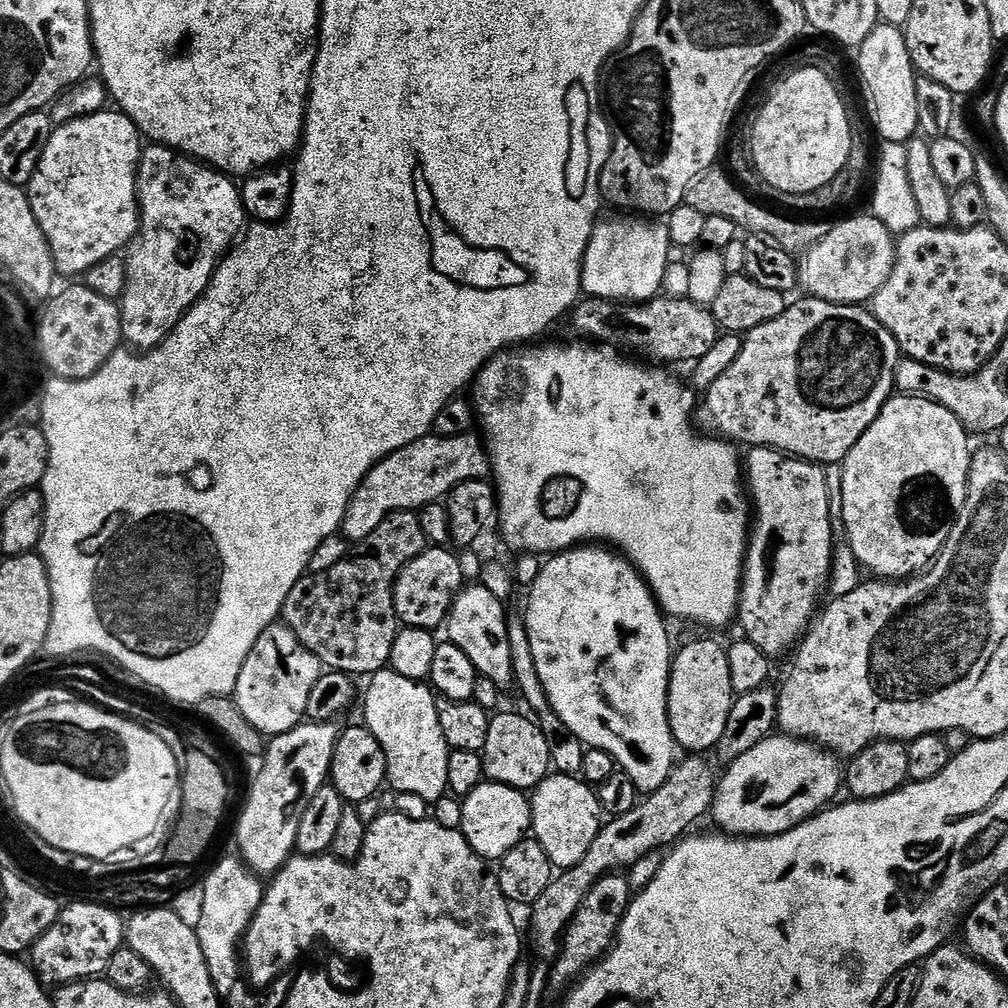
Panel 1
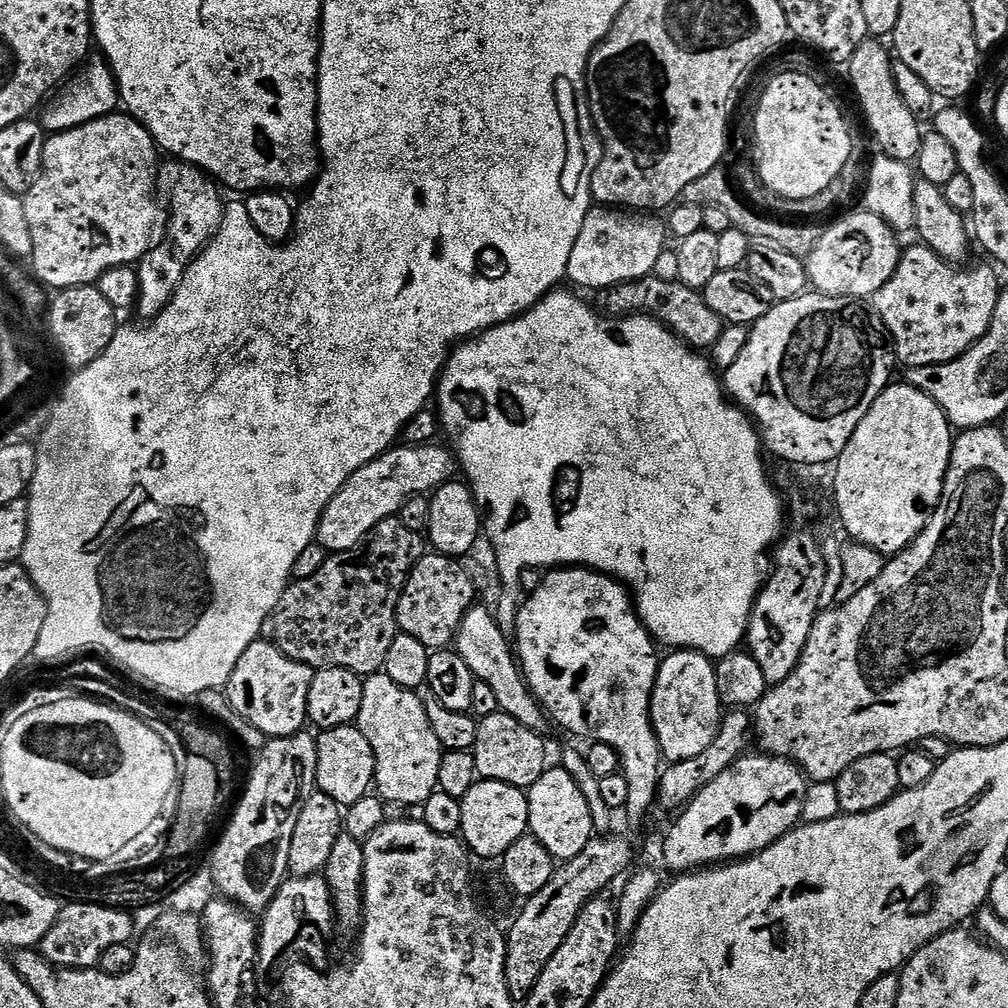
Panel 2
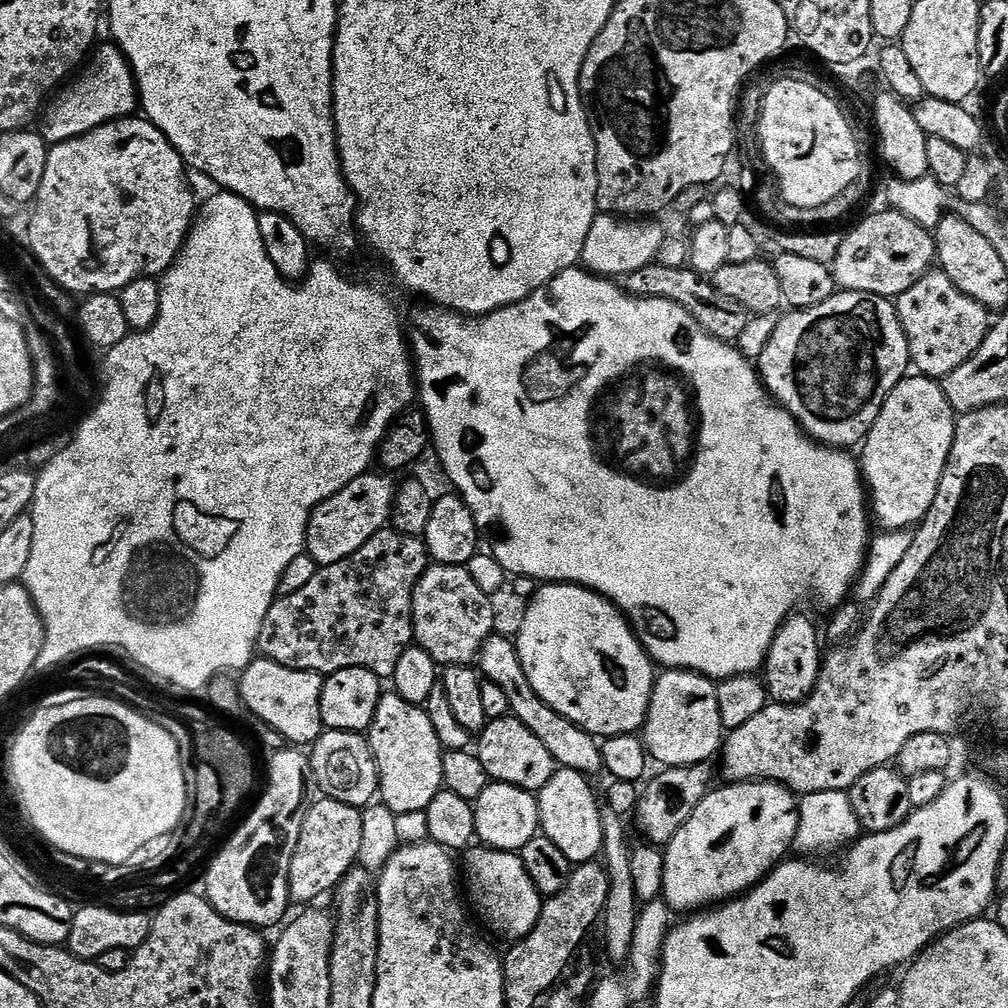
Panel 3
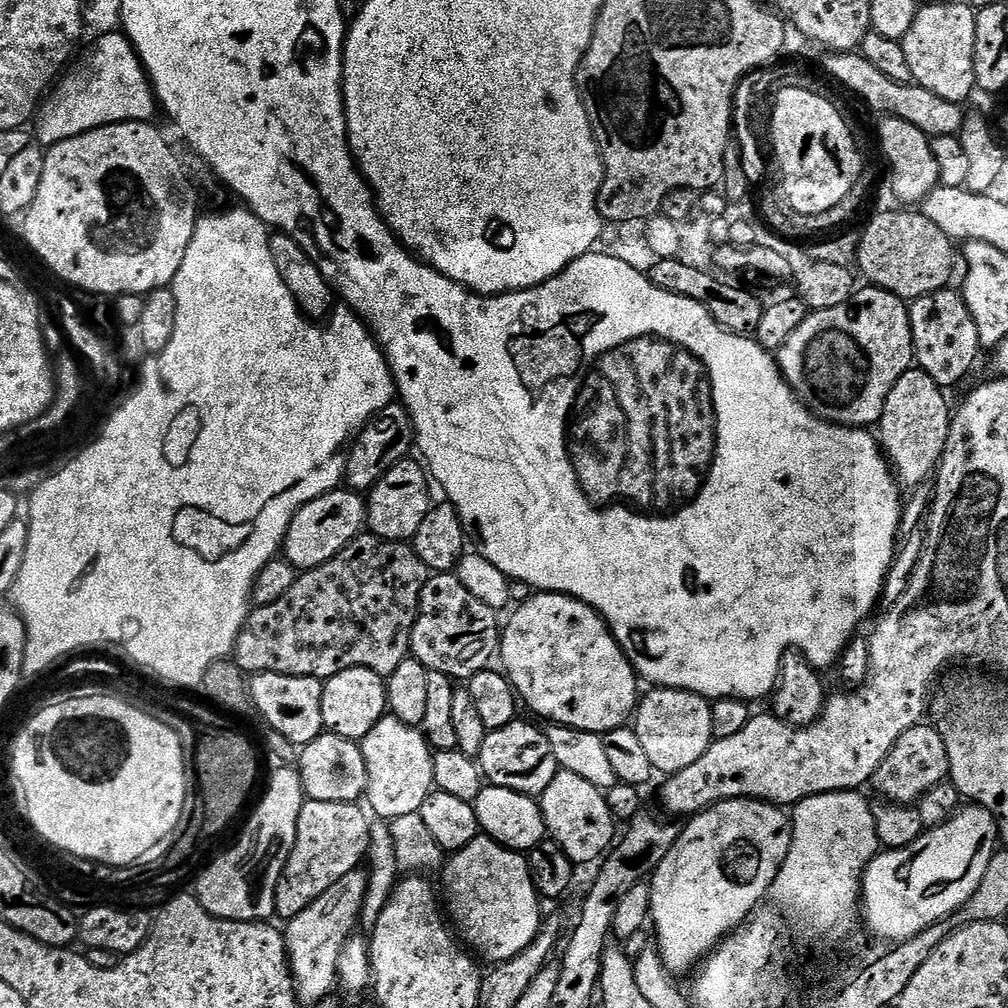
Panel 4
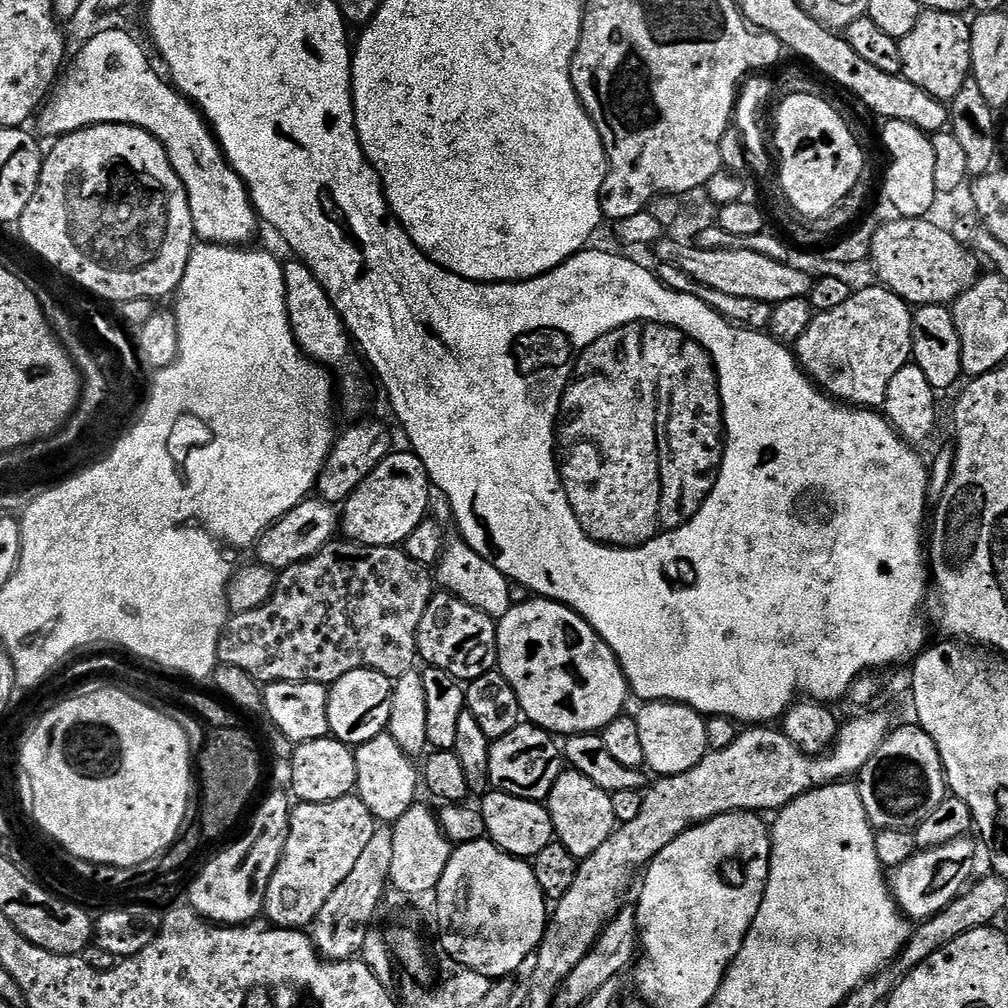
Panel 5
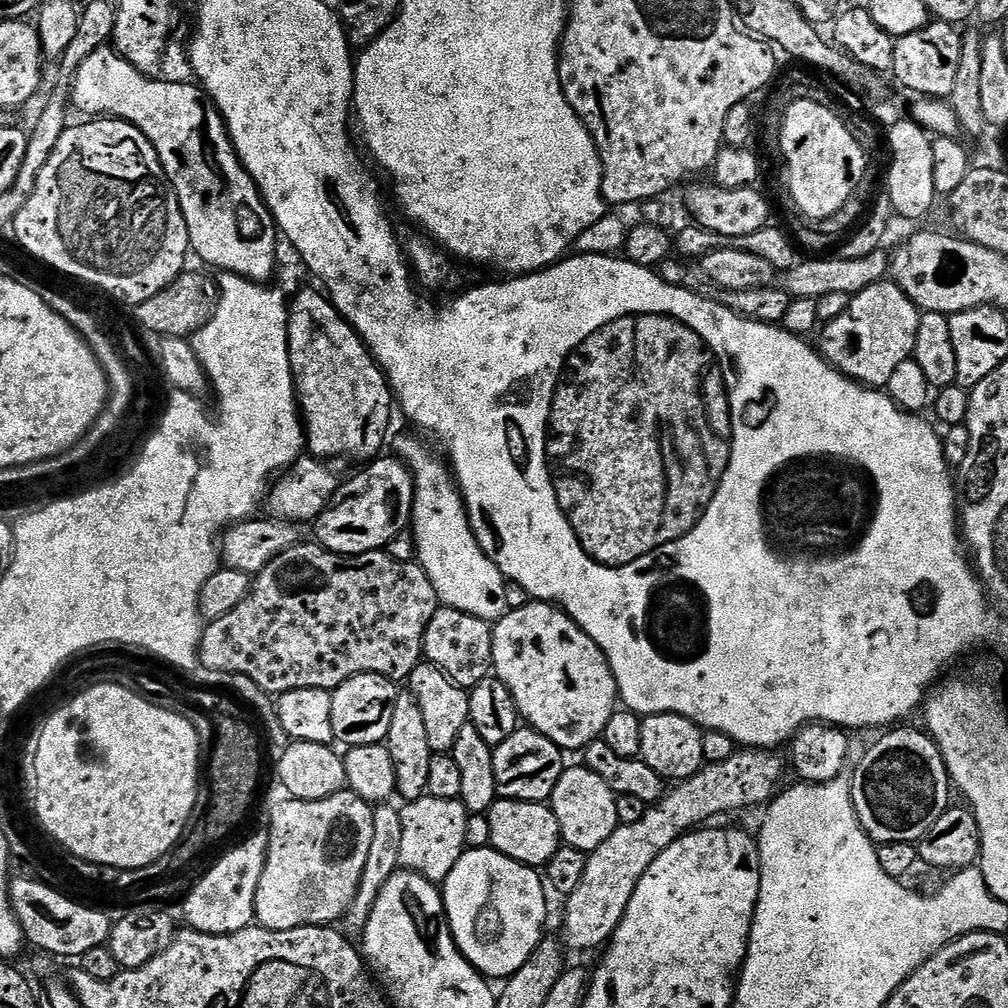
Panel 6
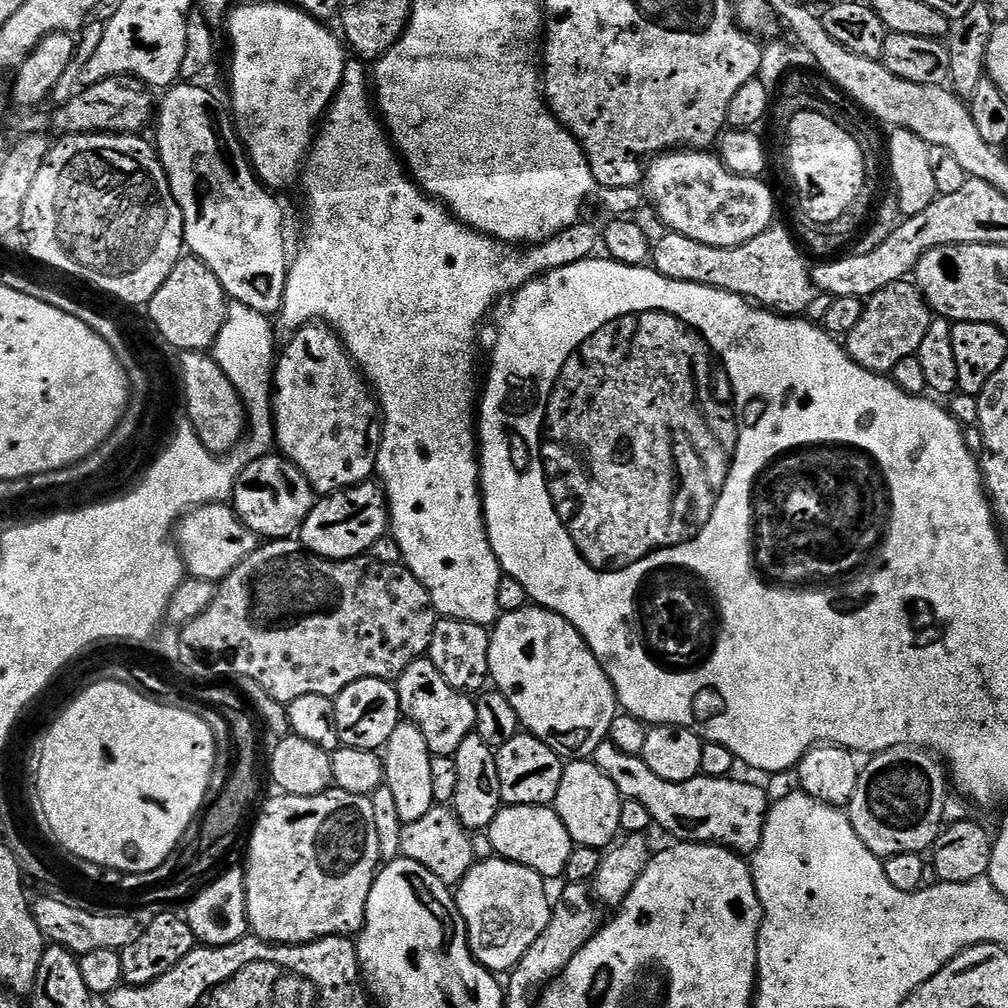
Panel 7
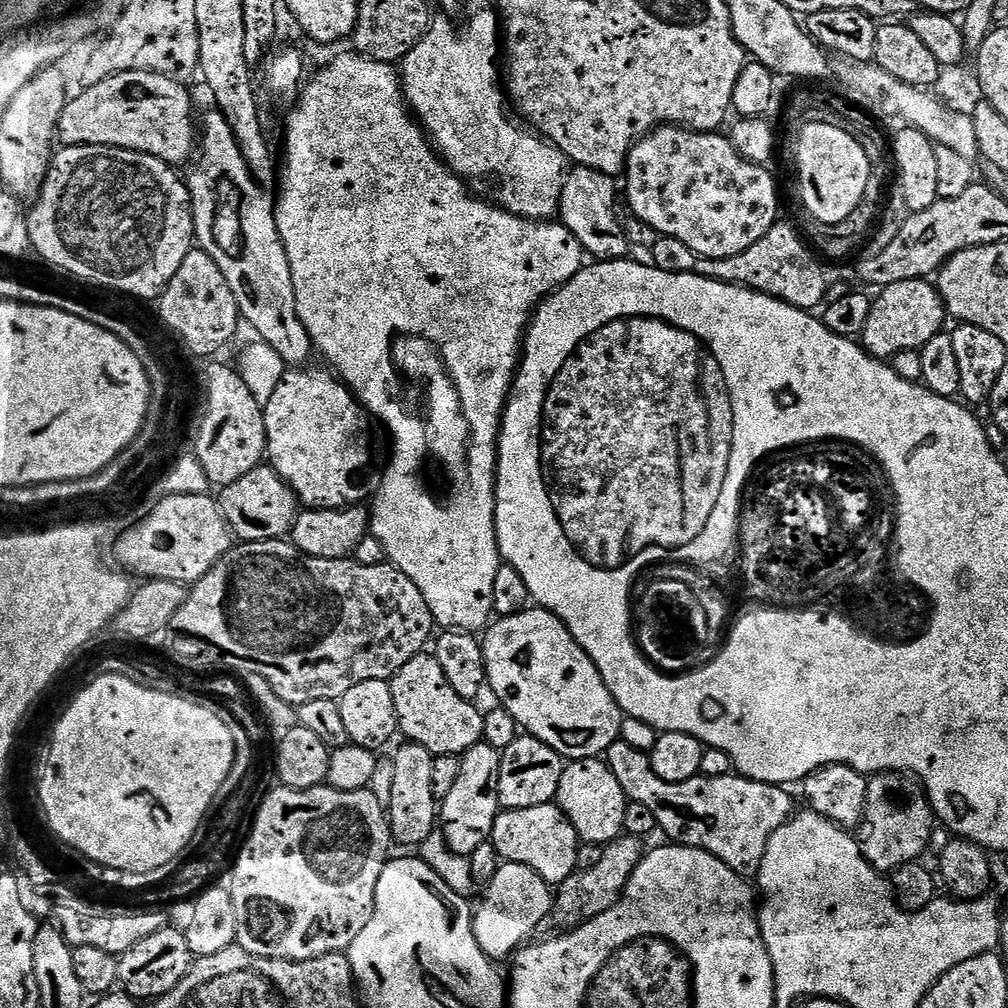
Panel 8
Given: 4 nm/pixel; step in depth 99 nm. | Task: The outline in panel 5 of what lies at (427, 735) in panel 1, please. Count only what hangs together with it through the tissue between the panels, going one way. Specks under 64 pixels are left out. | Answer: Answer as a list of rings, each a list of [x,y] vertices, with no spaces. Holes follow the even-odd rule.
[[[390,735],[375,736],[370,742],[359,745],[356,753],[355,795],[380,822],[395,822],[417,803],[416,791],[422,788],[422,772],[417,761],[406,755],[402,746]]]

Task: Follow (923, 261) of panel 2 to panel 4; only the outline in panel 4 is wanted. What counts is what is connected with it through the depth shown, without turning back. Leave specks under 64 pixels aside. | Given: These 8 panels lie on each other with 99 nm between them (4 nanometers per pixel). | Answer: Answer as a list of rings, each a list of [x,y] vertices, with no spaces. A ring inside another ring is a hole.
[[[941,290],[920,296],[908,304],[912,331],[912,350],[919,371],[930,374],[938,387],[951,390],[972,368],[981,349],[976,327],[964,306],[959,291]]]

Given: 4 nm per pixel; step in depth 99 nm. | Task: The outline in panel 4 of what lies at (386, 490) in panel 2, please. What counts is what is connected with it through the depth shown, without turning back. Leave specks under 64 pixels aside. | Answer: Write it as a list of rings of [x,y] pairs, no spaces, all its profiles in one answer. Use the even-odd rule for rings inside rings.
[[[351,490],[327,492],[302,506],[292,515],[284,535],[283,559],[297,570],[317,568],[334,558],[349,542],[366,528],[366,500],[361,493]]]

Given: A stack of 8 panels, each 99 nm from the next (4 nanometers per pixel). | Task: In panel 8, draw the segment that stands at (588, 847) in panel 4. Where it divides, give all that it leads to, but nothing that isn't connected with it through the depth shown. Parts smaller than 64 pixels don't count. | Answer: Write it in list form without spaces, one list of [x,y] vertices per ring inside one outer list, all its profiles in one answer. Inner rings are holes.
[[[603,759],[565,763],[562,782],[558,782],[555,803],[564,811],[583,843],[606,845],[620,837],[624,832],[626,806],[629,802],[622,786],[618,786],[618,778],[614,778]]]

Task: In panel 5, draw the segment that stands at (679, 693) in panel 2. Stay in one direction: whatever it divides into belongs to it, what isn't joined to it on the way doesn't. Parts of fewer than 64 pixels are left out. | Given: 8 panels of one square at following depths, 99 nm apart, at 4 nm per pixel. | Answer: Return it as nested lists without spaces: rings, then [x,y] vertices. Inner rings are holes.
[[[670,700],[644,702],[639,707],[640,713],[636,712],[634,717],[638,726],[639,741],[642,742],[644,764],[652,767],[656,771],[657,777],[682,774],[686,770],[698,766],[698,762],[702,762],[702,758],[708,755],[710,749],[707,740],[707,719],[699,712],[685,704],[674,704]]]

